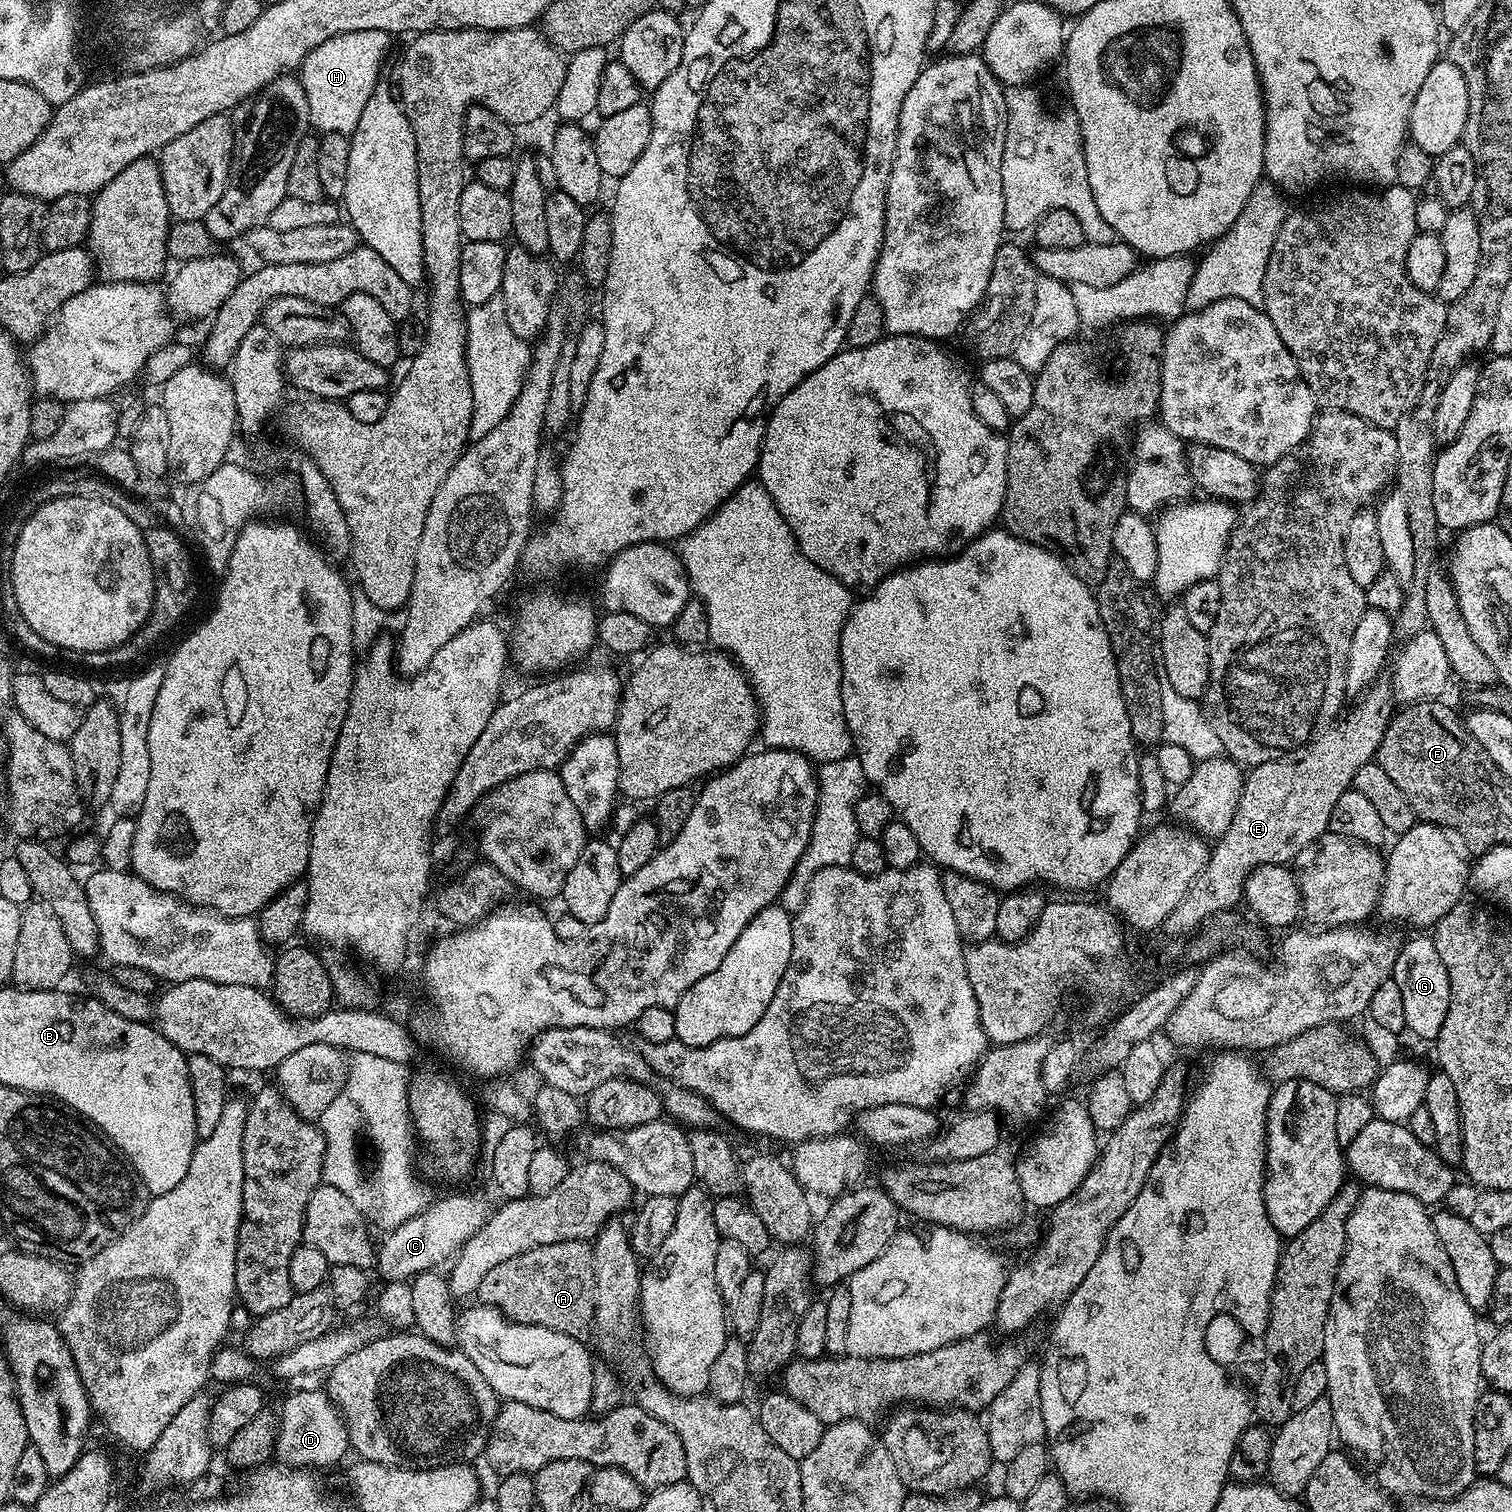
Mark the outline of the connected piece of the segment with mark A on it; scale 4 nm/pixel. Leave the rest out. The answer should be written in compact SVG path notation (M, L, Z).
M582 1240L570 1242L554 1242L550 1246L538 1246L534 1250L526 1250L526 1254L514 1254L506 1262L494 1266L482 1278L482 1286L478 1293L479 1303L497 1308L503 1316L513 1320L515 1324L530 1326L546 1326L550 1330L558 1330L562 1334L580 1338L584 1331L594 1324L596 1314L596 1283L594 1282L594 1266L592 1265L592 1245Z

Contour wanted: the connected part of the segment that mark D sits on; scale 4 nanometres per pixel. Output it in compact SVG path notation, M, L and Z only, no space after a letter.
M327 1391L292 1392L285 1398L284 1405L278 1408L274 1451L275 1459L281 1465L309 1470L332 1468L349 1452L348 1427Z

